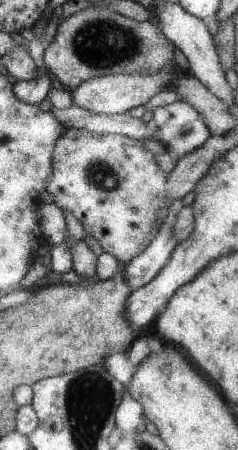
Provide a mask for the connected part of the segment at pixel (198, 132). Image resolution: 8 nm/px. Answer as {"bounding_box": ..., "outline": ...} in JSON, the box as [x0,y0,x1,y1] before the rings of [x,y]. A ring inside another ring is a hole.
{"bounding_box":[147,101,212,158],"outline":[[[185,101],[157,108],[147,126],[155,130],[156,140],[167,146],[167,152],[173,158],[183,158],[212,137],[206,118]]]}

